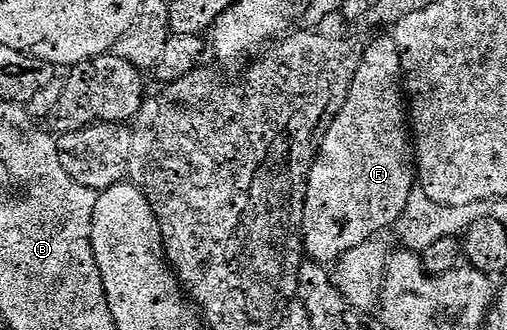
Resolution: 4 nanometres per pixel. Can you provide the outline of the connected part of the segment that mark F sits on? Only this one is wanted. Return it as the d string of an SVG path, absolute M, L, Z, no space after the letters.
M381 34L378 40L370 42L361 52L359 70L355 70L355 78L351 82L351 90L347 94L347 102L343 110L331 122L331 126L323 133L317 150L317 159L313 161L313 169L307 182L307 198L305 199L305 209L303 210L303 222L299 229L300 235L305 235L305 252L310 261L322 266L332 265L341 256L347 254L352 247L359 246L365 239L384 233L384 228L392 229L397 220L407 210L408 200L411 198L412 190L415 187L415 149L411 143L411 121L406 115L407 97L403 91L403 81L401 79L401 59L399 58L399 46L395 46L392 35Z

